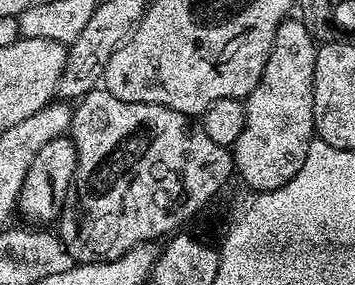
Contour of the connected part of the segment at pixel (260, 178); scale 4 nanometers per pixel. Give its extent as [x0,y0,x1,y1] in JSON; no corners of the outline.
[232,19,318,194]

